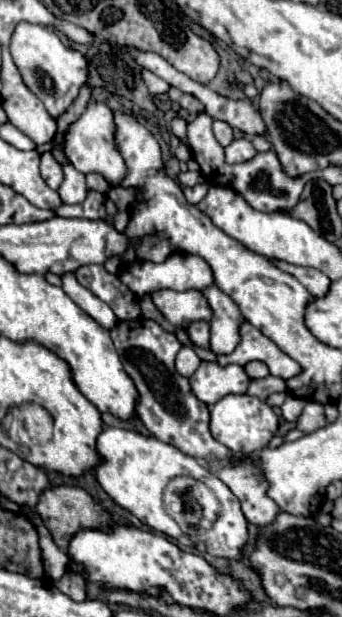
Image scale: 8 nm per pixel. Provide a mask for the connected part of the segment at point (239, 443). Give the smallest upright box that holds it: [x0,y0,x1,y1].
[209,394,279,454]

